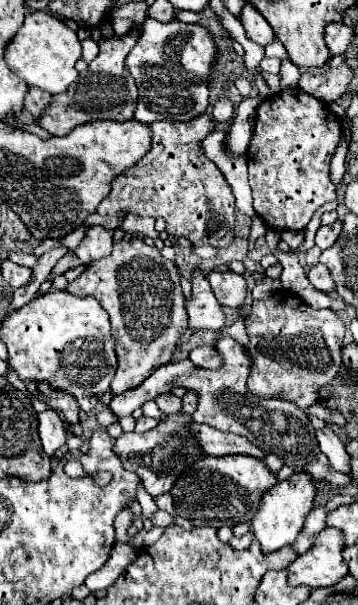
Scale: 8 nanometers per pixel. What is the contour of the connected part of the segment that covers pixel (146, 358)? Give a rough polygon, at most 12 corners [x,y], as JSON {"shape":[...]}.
{"shape":[[136,236],[66,290],[110,314],[118,396],[170,362],[188,314],[176,264]]}

